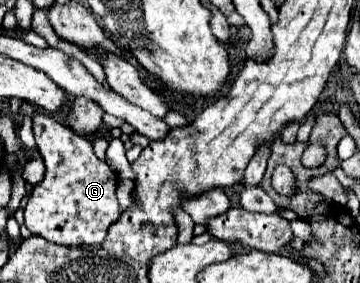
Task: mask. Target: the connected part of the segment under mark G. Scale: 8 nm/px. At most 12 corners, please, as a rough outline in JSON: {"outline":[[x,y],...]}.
{"outline":[[51,115],[33,117],[47,171],[27,229],[99,245],[121,213],[117,173]]}

